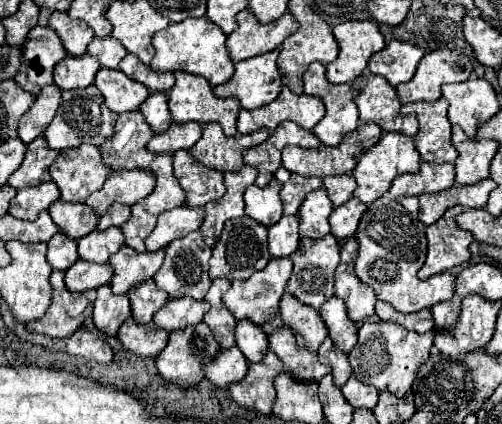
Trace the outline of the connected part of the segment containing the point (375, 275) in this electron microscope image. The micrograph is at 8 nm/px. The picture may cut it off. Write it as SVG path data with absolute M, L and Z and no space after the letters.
M380 197L368 205L360 219L356 237L360 243L356 259L356 275L362 283L376 291L380 301L390 303L400 313L416 313L420 309L430 309L440 301L448 301L454 295L454 273L444 273L440 277L430 277L426 281L418 279L418 271L426 259L426 225L412 213L408 213L398 201L390 197Z

